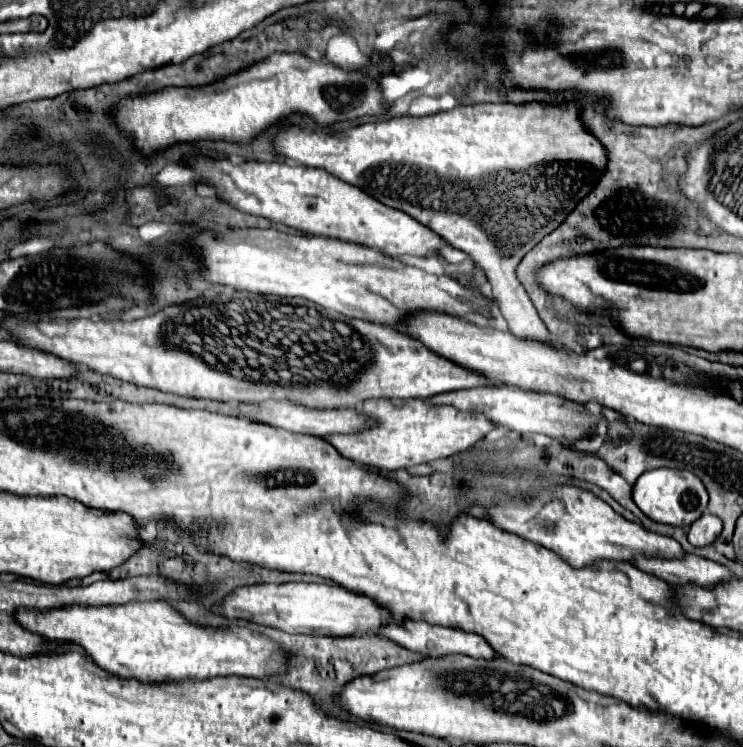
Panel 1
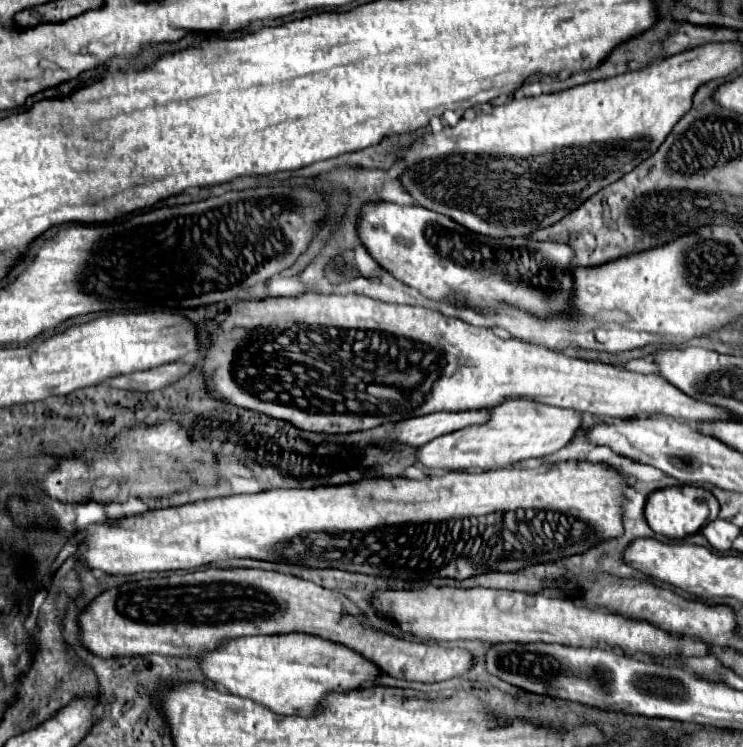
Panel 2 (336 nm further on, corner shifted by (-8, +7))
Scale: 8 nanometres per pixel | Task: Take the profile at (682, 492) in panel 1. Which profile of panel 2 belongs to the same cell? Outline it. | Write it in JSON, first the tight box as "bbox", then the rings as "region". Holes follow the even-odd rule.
{"bbox":[645,485,719,539],"region":[[[675,485],[657,489],[649,495],[645,505],[645,519],[649,527],[655,533],[661,533],[671,539],[685,539],[687,535],[701,531],[701,527],[717,519],[717,515],[719,515],[719,503],[715,501],[713,493],[695,485]]]}

